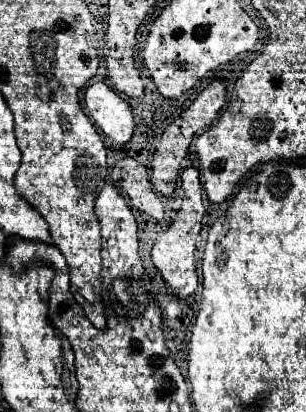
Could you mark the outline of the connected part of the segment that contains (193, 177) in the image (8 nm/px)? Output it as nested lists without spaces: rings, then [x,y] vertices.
[[[195,167],[185,169],[180,179],[184,191],[181,211],[177,213],[171,227],[167,231],[159,233],[159,239],[155,241],[153,251],[151,251],[151,259],[167,284],[169,293],[173,293],[177,297],[187,297],[187,295],[193,295],[197,289],[195,243],[197,243],[197,237],[201,231],[201,219],[203,219],[205,207],[203,207],[203,187],[199,181],[199,171]]]

